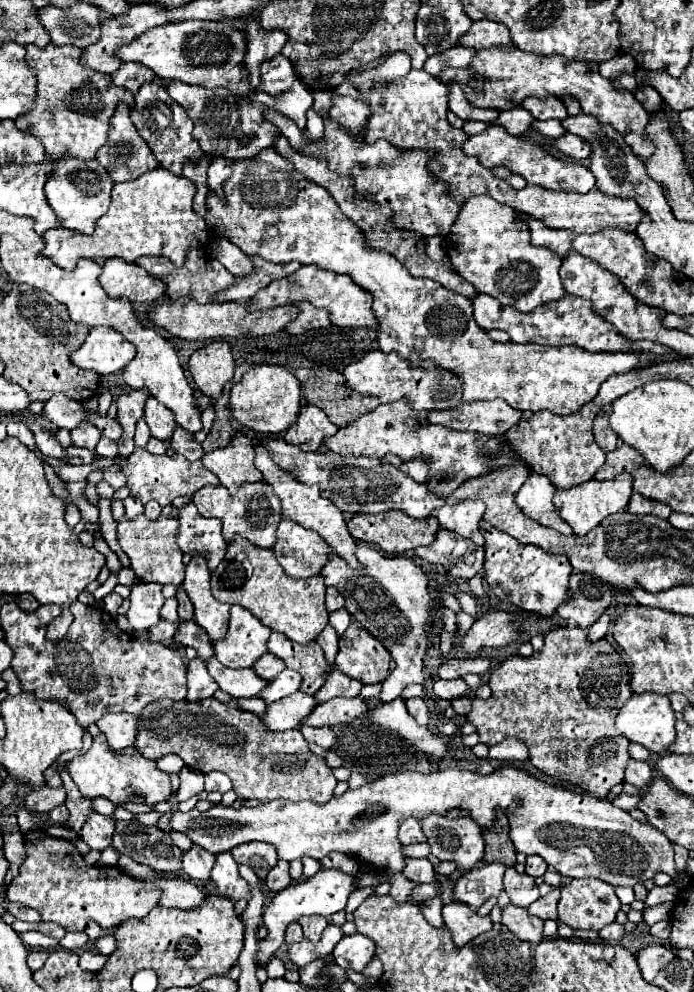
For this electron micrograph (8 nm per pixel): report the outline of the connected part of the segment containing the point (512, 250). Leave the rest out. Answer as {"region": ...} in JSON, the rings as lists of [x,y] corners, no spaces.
{"region":[[[487,195],[467,199],[445,239],[445,249],[457,273],[479,293],[487,293],[521,313],[531,313],[545,303],[565,297],[559,277],[563,259],[545,247],[533,247],[527,229],[511,227],[509,221],[513,221],[513,217],[515,211],[509,205],[501,205]]]}

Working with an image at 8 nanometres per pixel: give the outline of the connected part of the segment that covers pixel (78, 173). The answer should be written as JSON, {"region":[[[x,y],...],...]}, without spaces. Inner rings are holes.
{"region":[[[73,157],[59,159],[55,161],[55,169],[45,185],[45,195],[53,211],[57,213],[59,219],[63,219],[63,227],[91,235],[95,231],[95,223],[101,215],[105,215],[111,199],[111,189],[113,189],[113,179],[109,179],[109,171],[93,161],[79,161]]]}

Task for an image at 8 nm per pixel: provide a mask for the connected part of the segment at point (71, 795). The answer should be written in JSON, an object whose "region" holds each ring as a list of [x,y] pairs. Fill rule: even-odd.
{"region":[[[61,769],[61,779],[63,779],[63,787],[67,791],[67,799],[65,799],[65,807],[69,811],[69,819],[63,823],[65,829],[75,829],[75,833],[81,831],[85,817],[93,811],[91,807],[91,799],[85,799],[79,791],[77,785],[73,783],[73,779],[69,777],[69,773],[65,769]]]}

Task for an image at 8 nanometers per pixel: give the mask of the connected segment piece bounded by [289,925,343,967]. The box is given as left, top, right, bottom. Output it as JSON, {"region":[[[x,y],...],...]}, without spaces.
{"region":[[[327,925],[319,943],[313,943],[311,939],[303,937],[299,943],[289,945],[289,959],[297,967],[309,965],[309,963],[313,963],[313,959],[325,959],[333,951],[335,943],[339,943],[341,937],[343,937],[343,931],[339,925]]]}

